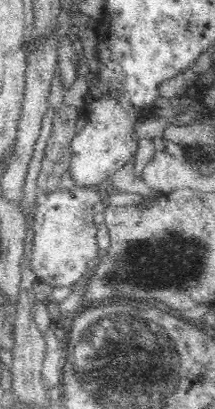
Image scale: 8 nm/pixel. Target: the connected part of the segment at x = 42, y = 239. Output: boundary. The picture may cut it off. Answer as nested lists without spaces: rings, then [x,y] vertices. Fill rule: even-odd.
[[[75,186],[71,190],[56,189],[52,193],[39,192],[36,198],[36,213],[33,223],[33,252],[31,270],[36,279],[54,287],[69,287],[77,282],[85,281],[98,260],[99,247],[97,242],[98,228],[94,224],[94,205],[104,200],[105,191],[95,192],[90,186]]]

